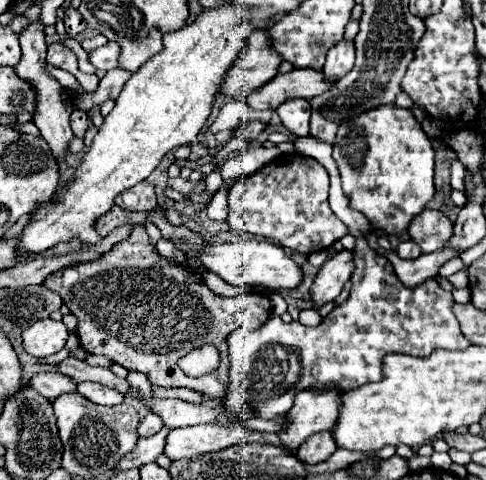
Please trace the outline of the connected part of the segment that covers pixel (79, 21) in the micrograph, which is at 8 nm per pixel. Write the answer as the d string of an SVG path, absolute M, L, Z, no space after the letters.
M67 7L67 9L65 9L63 21L65 21L65 31L67 31L69 37L81 33L81 31L87 27L87 23L83 21L83 17L79 17L79 11L73 9L73 7Z

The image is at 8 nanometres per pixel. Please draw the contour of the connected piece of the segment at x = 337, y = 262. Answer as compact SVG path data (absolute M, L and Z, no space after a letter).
M339 251L335 253L319 271L319 275L313 281L311 287L311 295L315 303L325 303L325 301L333 301L343 285L351 279L353 271L355 271L355 263L353 263L355 253L353 251Z

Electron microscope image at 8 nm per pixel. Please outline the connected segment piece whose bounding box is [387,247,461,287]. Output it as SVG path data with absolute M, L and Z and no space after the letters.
M443 247L441 251L435 251L435 253L429 253L429 255L421 255L413 261L405 261L401 259L395 251L387 251L387 257L389 261L393 263L393 269L395 269L395 275L399 277L399 281L407 287L417 287L421 285L425 279L433 279L437 277L439 273L439 267L443 263L447 263L449 259L455 259L459 257L459 249L453 249L453 247Z

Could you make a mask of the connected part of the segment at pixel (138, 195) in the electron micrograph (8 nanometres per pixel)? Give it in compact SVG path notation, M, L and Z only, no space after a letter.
M141 181L139 185L123 191L115 203L127 211L153 211L157 209L155 185L149 181Z

